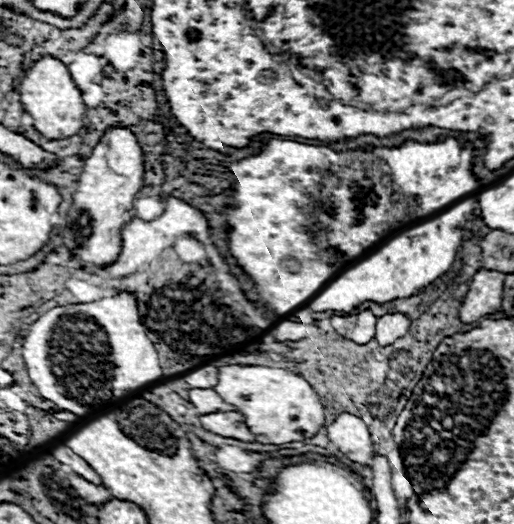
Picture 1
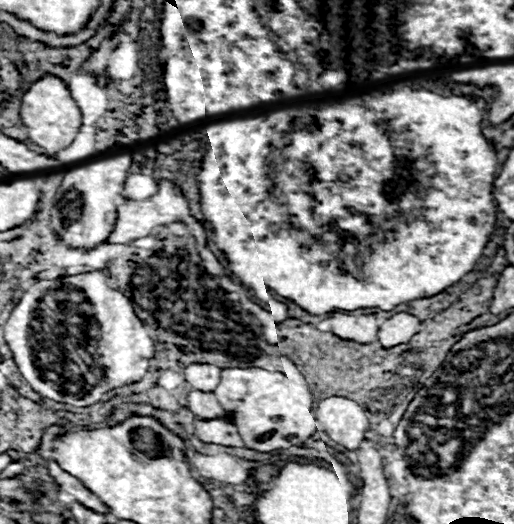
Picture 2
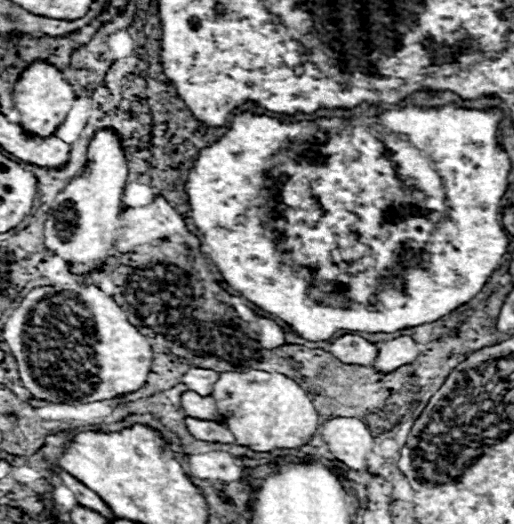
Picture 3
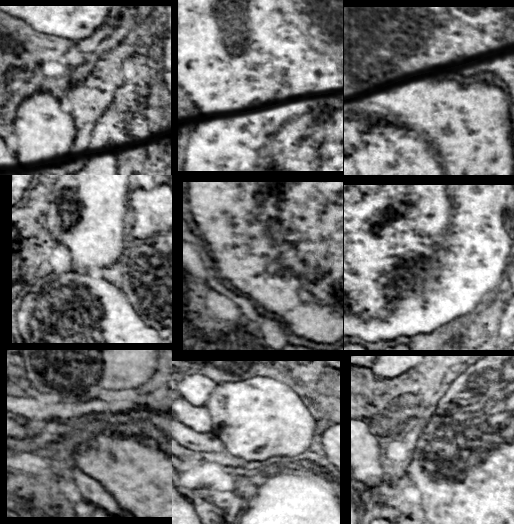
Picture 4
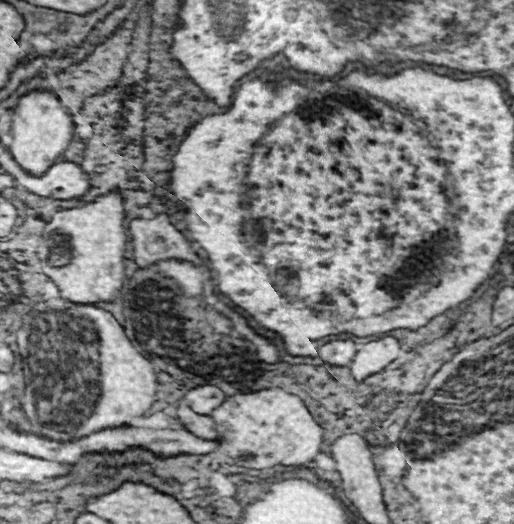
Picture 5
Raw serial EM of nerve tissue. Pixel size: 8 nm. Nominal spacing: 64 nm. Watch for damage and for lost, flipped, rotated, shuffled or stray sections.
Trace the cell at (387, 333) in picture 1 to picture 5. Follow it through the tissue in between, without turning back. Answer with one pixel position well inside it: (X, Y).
(377, 355)

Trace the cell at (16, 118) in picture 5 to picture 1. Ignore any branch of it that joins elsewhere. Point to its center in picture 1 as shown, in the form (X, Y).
(48, 93)

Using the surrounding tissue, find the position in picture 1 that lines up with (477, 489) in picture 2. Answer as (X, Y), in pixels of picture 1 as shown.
(469, 499)

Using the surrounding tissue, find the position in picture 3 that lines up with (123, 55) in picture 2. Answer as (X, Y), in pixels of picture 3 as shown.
(118, 31)

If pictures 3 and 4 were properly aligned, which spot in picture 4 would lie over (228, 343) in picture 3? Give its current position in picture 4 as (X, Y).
(237, 341)

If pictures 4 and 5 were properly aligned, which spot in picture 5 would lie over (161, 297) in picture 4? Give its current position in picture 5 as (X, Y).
(160, 323)

